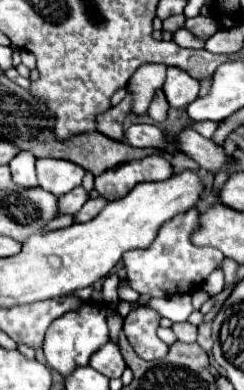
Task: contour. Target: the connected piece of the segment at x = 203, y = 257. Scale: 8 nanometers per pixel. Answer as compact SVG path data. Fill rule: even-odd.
M192 207L186 213L180 213L178 217L166 221L160 227L150 247L126 251L122 255L122 261L128 285L140 295L150 295L150 297L192 293L194 289L198 289L208 279L208 275L222 263L224 255L214 247L194 247L190 243L190 233L194 231L196 225L198 225L198 209Z

